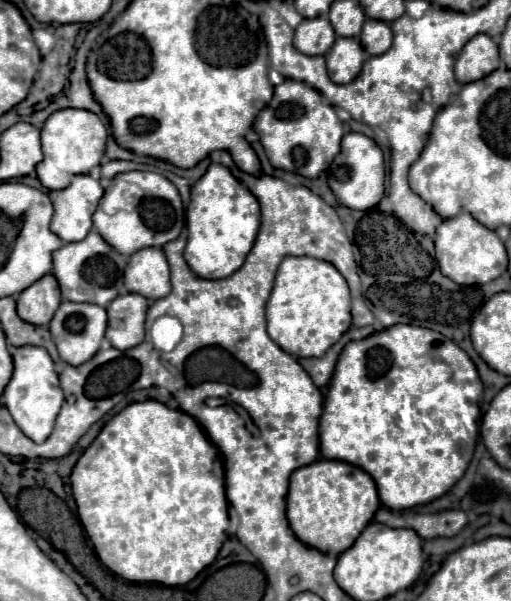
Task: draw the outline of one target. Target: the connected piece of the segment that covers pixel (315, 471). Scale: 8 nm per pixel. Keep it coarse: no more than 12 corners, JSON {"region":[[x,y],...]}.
{"region":[[317,460],[291,474],[295,536],[341,554],[373,520],[365,470]]}

